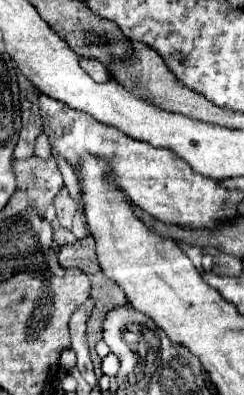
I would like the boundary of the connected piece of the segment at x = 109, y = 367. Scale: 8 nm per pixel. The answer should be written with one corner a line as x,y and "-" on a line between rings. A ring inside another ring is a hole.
110,353
110,355
106,355
106,357
102,359
102,373
104,373
104,375
114,377
114,375
118,373
118,369
120,369
120,361
116,359
114,353

